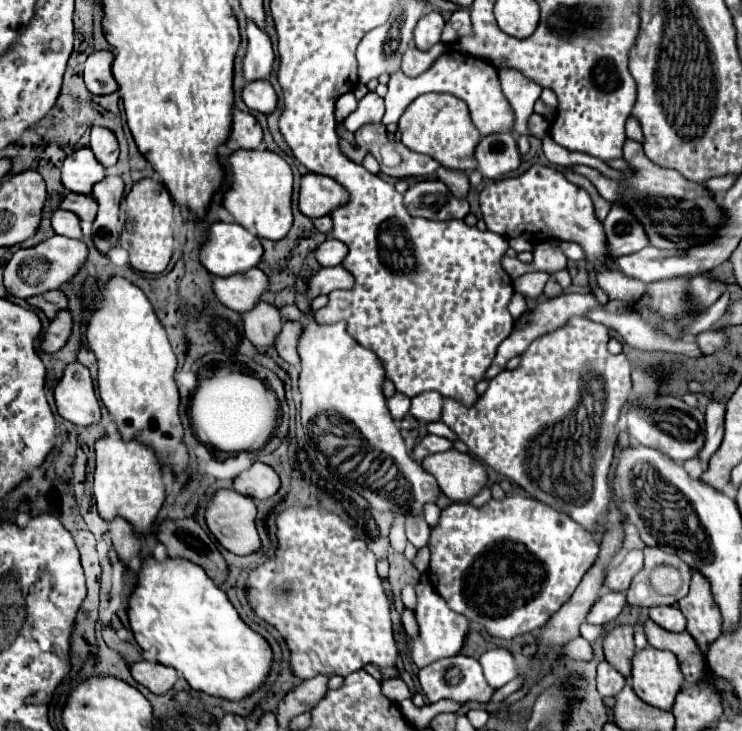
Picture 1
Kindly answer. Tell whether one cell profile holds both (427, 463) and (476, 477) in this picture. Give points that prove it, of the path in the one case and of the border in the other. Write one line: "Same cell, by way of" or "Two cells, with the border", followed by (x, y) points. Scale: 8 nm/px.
Same cell, by way of (450, 470)

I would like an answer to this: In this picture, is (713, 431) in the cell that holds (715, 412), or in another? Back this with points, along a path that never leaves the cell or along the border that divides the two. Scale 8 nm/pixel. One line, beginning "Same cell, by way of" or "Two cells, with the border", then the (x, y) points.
Same cell, by way of (713, 422)

